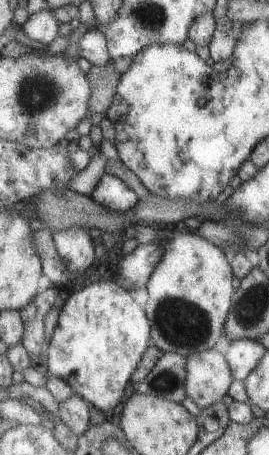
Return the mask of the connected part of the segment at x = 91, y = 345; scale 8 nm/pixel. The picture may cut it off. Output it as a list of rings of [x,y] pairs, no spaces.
[[[99,278],[97,282],[72,295],[66,302],[48,348],[50,374],[65,380],[74,393],[84,396],[103,412],[111,413],[122,403],[128,383],[133,381],[136,370],[143,362],[144,354],[152,344],[152,332],[146,305],[136,302],[130,290],[118,282]]]

